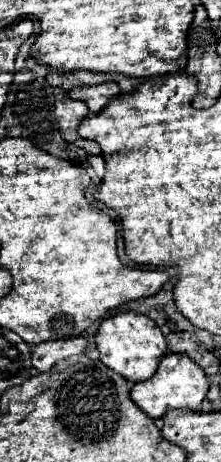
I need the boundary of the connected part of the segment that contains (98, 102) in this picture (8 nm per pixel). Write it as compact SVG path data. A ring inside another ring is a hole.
M107 81L107 83L99 83L99 85L73 87L67 95L69 95L71 99L81 99L81 101L85 101L87 107L89 107L89 111L95 115L95 113L99 113L99 111L109 103L111 97L115 97L115 95L119 95L119 93L121 93L119 85L117 85L115 81Z

